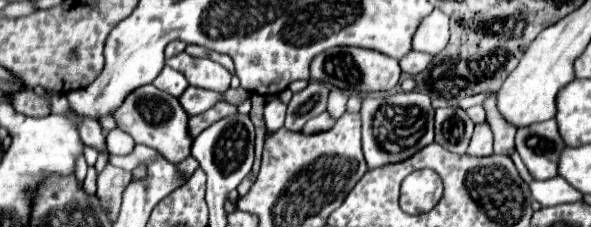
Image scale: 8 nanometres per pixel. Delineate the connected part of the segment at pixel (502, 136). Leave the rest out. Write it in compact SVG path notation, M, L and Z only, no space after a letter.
M492 94L484 102L484 108L488 110L488 122L492 124L492 132L494 132L494 154L502 154L502 156L512 158L512 162L516 164L516 170L522 176L522 180L532 182L530 172L526 170L526 166L522 164L522 160L520 160L520 156L518 156L516 148L514 148L514 134L516 134L514 128L506 126L504 120L496 112L496 94Z

